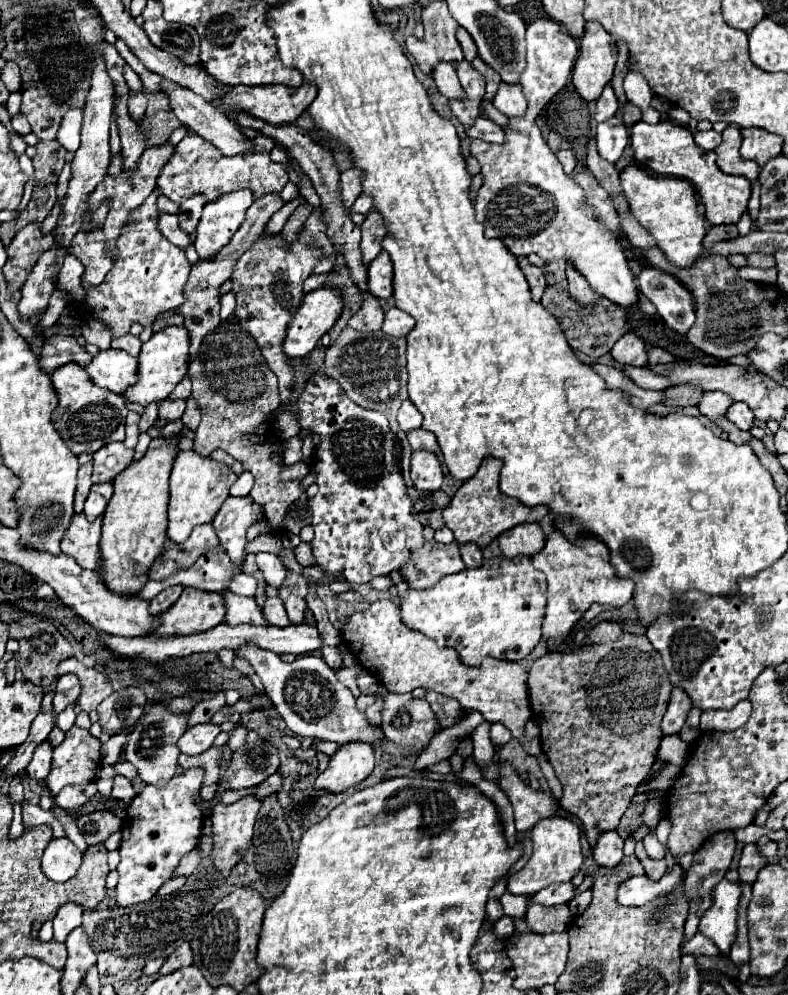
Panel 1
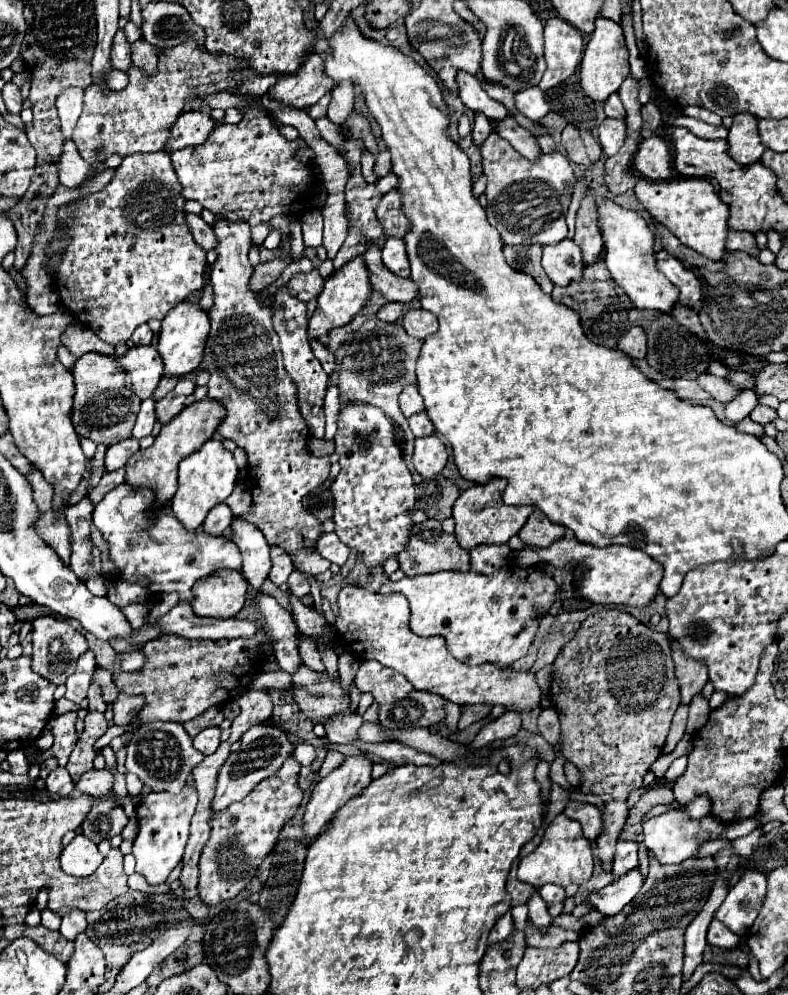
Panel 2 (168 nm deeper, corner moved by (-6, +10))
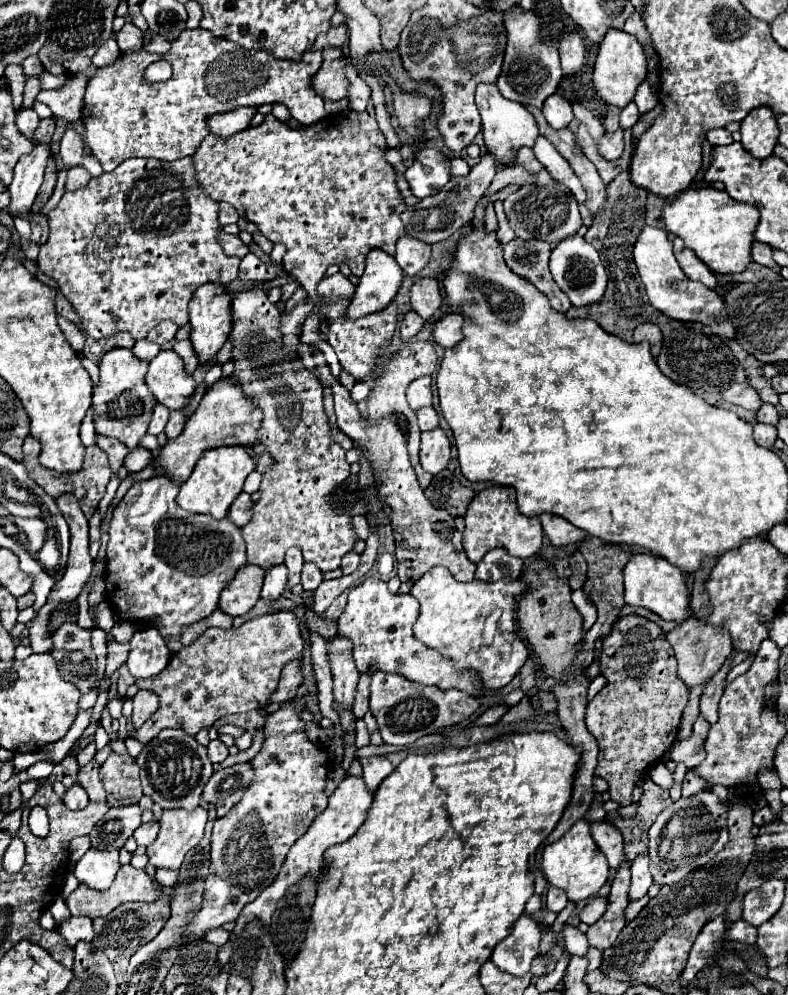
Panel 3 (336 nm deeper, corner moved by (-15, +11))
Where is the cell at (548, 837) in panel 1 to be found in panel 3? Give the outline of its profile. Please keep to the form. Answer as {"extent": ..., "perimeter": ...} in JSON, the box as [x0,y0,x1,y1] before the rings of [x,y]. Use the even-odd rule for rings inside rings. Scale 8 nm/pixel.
{"extent":[541,819,609,903],"perimeter":[[[583,819],[577,821],[571,827],[571,831],[567,831],[565,837],[561,837],[557,843],[543,849],[541,869],[543,869],[543,875],[545,875],[547,883],[563,889],[565,895],[569,897],[569,901],[573,901],[573,903],[581,903],[581,901],[587,901],[587,899],[595,897],[599,893],[599,889],[609,879],[607,859],[599,851],[599,847],[595,845],[595,841],[591,837],[589,823],[583,821]]]}

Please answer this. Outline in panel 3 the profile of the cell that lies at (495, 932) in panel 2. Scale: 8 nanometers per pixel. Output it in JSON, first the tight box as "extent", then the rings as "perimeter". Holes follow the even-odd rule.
{"extent":[493,915,541,975],"perimeter":[[[521,915],[511,933],[495,947],[493,963],[509,975],[525,975],[531,969],[533,959],[539,955],[541,927],[529,917]]]}

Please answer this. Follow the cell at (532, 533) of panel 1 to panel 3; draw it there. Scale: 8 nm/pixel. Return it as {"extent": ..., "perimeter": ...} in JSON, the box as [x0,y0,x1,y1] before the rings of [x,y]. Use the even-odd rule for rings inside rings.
{"extent":[539,513,587,547],"perimeter":[[[543,513],[543,515],[539,515],[539,521],[543,525],[545,535],[549,537],[549,541],[555,547],[575,545],[575,543],[581,543],[587,537],[587,533],[583,533],[583,529],[571,525],[563,517],[557,517],[557,515],[551,515],[551,513]]]}

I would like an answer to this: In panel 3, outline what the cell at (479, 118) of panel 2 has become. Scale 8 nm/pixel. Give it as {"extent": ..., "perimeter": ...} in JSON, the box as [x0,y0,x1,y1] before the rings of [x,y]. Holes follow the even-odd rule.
{"extent":[401,153,497,243],"perimeter":[[[485,153],[481,161],[469,171],[467,177],[453,177],[437,195],[431,195],[427,199],[421,199],[415,207],[401,213],[401,221],[405,223],[405,231],[409,237],[421,239],[425,243],[439,243],[449,239],[457,229],[473,221],[475,205],[479,197],[487,191],[493,177],[497,173],[497,163],[491,153]]]}

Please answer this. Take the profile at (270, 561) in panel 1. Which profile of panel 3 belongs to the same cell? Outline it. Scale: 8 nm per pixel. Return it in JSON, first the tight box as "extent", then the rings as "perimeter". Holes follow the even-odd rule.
{"extent":[285,547,303,587],"perimeter":[[[293,547],[285,555],[285,567],[289,569],[289,587],[297,585],[301,579],[301,569],[303,569],[303,555],[301,549]]]}

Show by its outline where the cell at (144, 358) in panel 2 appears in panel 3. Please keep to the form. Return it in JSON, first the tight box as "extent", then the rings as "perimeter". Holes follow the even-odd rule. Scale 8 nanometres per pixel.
{"extent":[147,351,195,409],"perimeter":[[[161,351],[149,363],[147,387],[167,409],[183,409],[195,393],[195,379],[187,375],[183,359],[175,351]]]}

